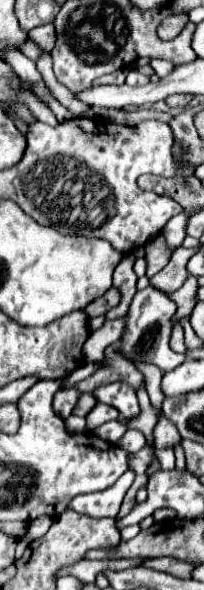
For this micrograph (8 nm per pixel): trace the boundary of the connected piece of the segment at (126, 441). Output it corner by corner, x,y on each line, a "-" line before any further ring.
129,429
117,445
123,447
125,451
129,451
129,453
137,453
137,451
141,451
141,449
145,447
145,443
147,443
147,441
145,441
143,433
139,433
139,431
135,431
135,429

